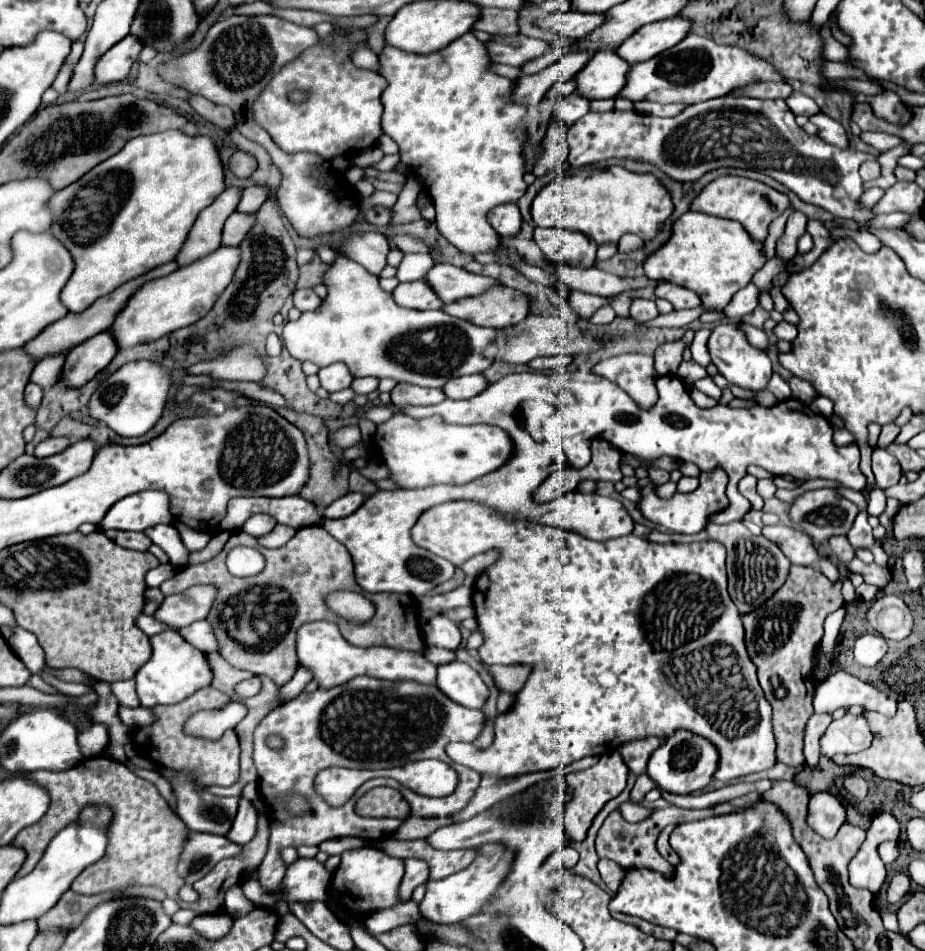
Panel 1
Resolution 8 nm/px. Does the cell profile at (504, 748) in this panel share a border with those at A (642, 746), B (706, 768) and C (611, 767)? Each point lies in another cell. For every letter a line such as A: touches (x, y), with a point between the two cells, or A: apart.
A: touches (639, 738)
B: touches (704, 738)
C: touches (608, 751)

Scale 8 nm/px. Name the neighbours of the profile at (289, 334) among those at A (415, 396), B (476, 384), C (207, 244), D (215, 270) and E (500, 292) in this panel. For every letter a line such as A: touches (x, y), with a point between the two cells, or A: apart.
A: touches (418, 385)
B: touches (460, 376)
C: apart
D: apart
E: touches (469, 321)

